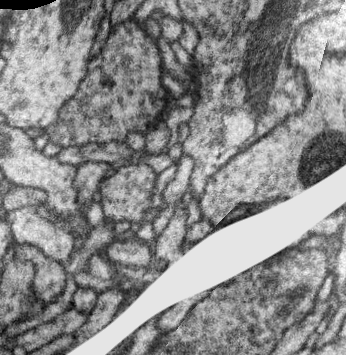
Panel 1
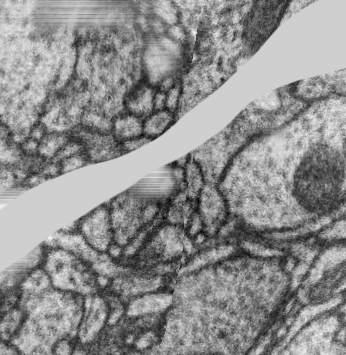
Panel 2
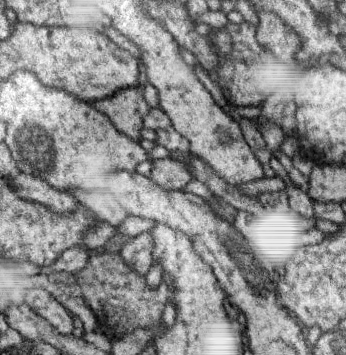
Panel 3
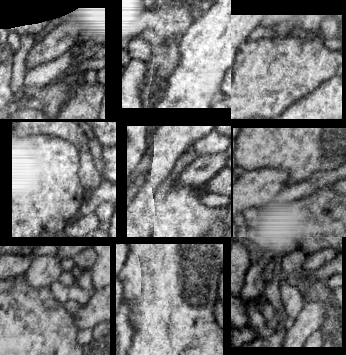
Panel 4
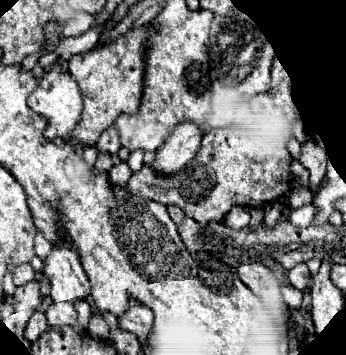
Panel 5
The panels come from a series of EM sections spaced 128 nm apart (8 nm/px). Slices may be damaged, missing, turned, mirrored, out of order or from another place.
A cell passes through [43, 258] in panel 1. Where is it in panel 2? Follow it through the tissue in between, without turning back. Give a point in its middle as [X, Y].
[50, 315]

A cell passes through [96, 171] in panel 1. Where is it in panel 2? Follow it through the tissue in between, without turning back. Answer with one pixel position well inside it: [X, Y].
[97, 229]

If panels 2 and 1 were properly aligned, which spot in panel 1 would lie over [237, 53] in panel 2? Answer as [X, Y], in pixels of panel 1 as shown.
[237, 88]

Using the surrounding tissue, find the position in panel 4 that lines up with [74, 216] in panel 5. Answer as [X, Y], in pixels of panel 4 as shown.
[168, 169]

